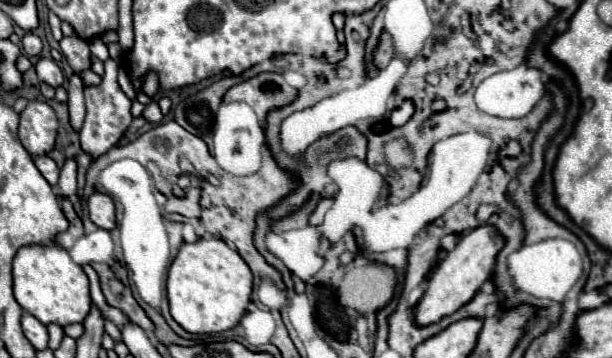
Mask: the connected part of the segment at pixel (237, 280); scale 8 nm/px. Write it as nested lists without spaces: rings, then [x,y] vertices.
[[[215,236],[181,244],[167,276],[167,300],[173,320],[191,334],[225,332],[239,324],[251,302],[253,276],[237,250]]]

